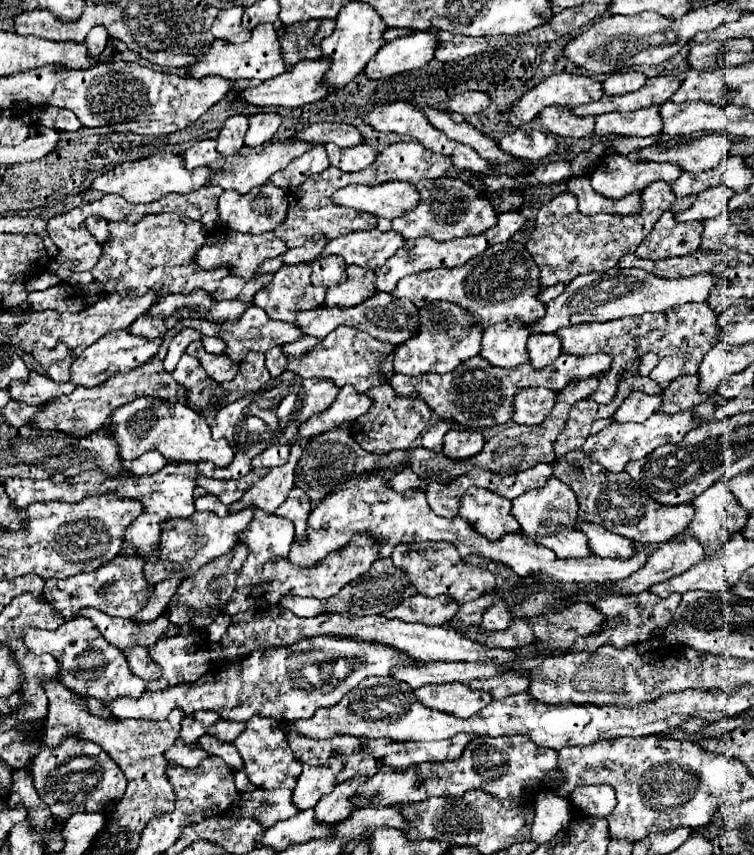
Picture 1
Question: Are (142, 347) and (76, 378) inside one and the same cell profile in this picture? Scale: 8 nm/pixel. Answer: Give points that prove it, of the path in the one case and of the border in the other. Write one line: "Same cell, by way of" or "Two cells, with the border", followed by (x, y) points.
Same cell, by way of (117, 357)

